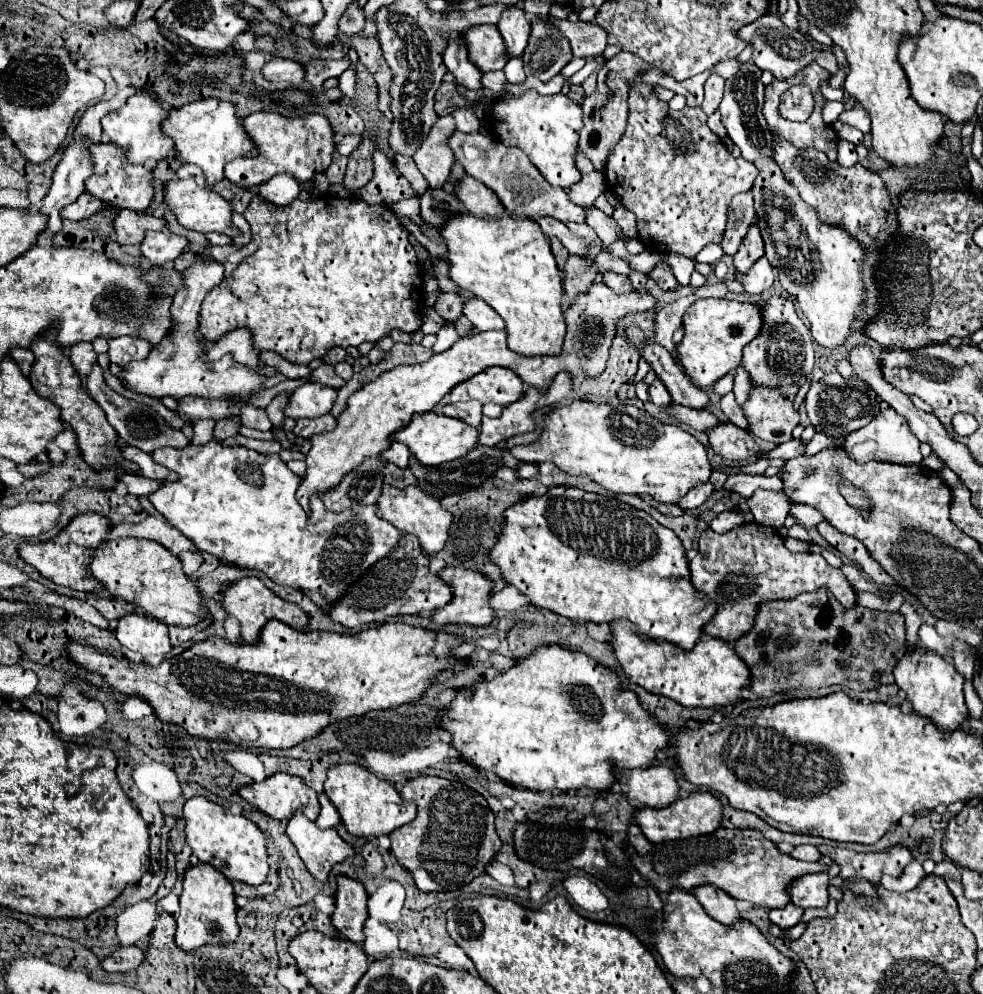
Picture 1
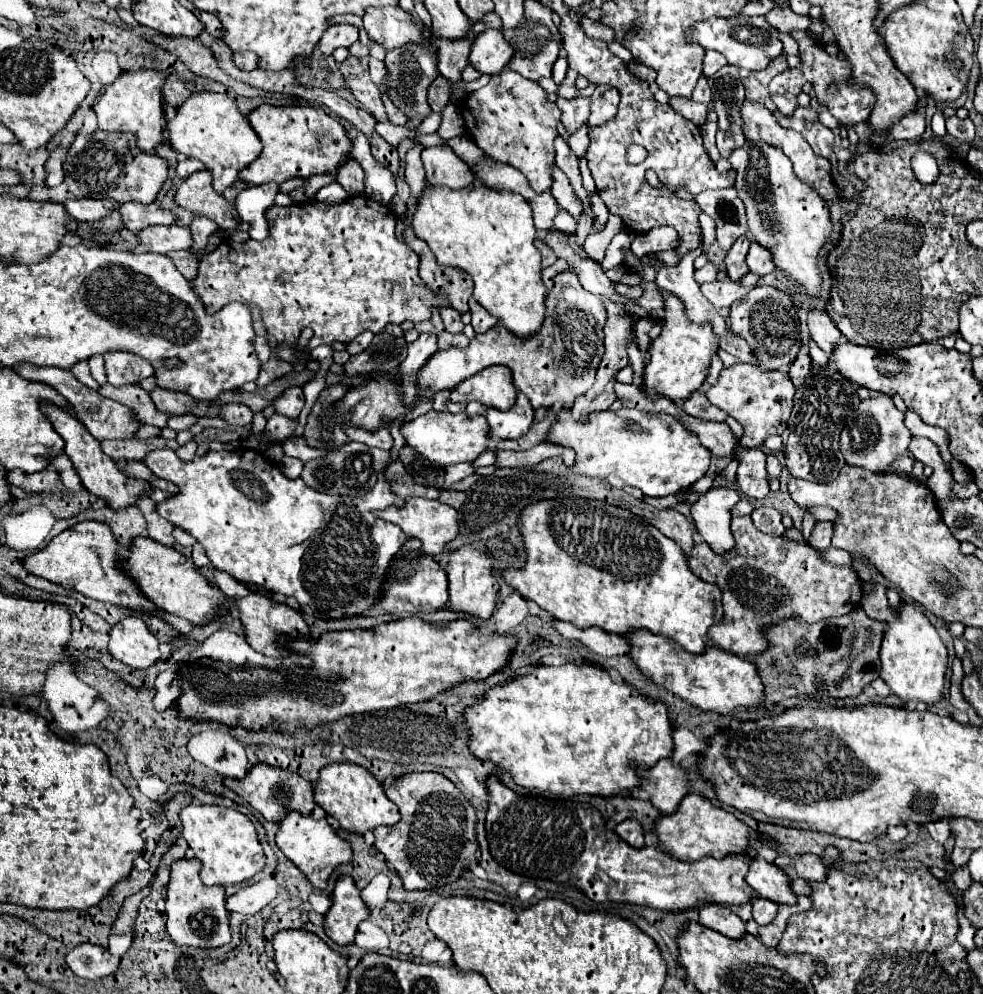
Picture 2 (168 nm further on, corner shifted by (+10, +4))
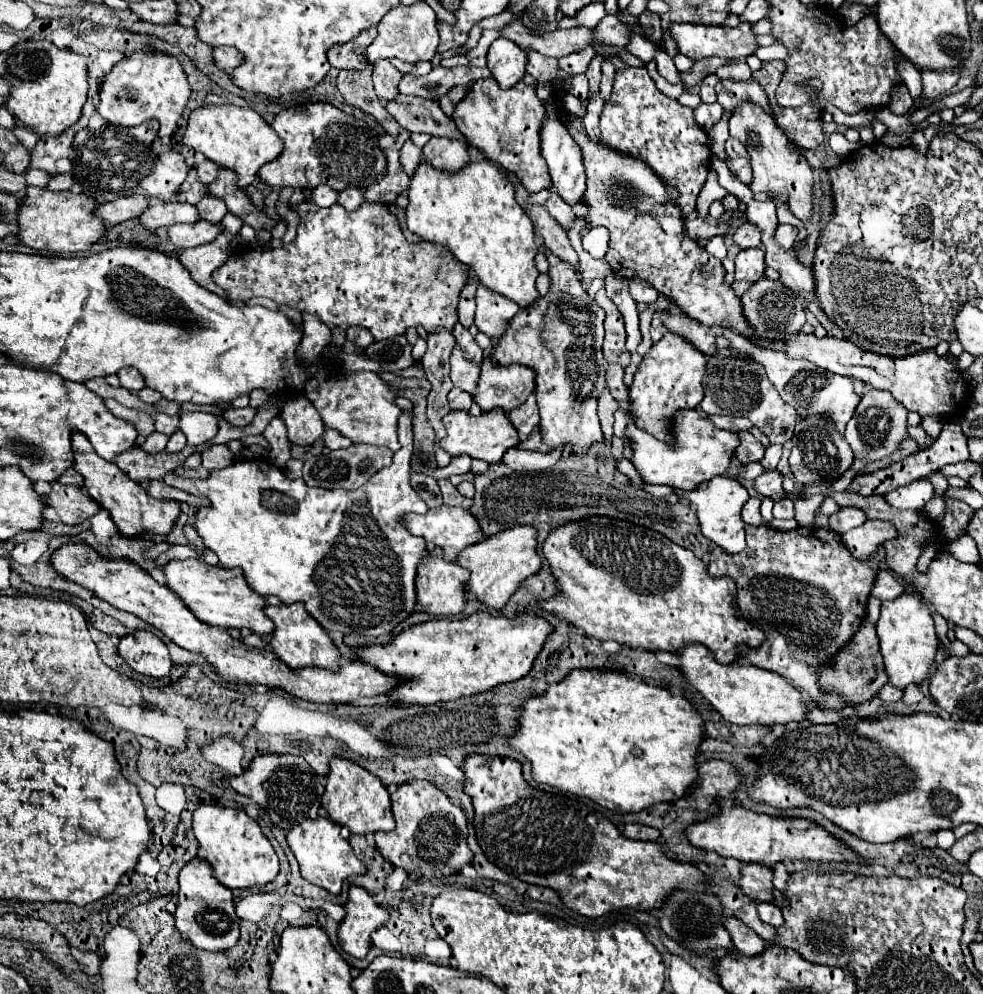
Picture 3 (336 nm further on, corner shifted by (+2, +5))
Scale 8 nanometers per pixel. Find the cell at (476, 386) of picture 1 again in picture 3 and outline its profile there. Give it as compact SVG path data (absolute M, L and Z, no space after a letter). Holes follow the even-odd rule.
M483 361L473 401L483 411L499 407L505 413L509 413L521 403L525 403L525 399L533 389L535 389L535 373L529 367L525 365L493 367L489 361Z

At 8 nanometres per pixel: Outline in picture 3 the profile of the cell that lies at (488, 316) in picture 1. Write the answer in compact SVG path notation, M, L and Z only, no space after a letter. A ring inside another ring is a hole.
M479 285L475 299L477 299L475 325L481 333L489 335L491 339L499 337L505 331L505 325L509 323L509 319L513 319L519 311L517 303L489 291L483 285Z

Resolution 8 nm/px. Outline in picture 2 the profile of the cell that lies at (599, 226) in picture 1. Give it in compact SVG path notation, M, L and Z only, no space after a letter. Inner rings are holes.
M551 164L551 178L553 178L553 184L551 184L551 194L553 198L557 200L557 204L567 210L569 214L573 214L573 218L579 218L581 212L583 212L583 204L581 200L577 198L577 194L573 192L571 184L569 184L569 178L555 166Z

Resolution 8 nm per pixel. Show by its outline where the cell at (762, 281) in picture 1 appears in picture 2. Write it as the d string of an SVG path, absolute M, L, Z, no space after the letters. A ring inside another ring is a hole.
M753 242L749 248L749 254L747 254L747 266L751 272L757 272L757 274L773 272L775 270L773 252L769 248L763 248L761 244Z

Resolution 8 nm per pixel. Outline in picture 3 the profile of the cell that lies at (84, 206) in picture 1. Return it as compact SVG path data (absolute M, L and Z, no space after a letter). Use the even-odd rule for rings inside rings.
M129 195L129 197L119 197L111 203L103 203L95 209L95 215L105 221L107 227L113 227L117 223L123 223L127 219L139 217L147 207L147 199L141 195Z

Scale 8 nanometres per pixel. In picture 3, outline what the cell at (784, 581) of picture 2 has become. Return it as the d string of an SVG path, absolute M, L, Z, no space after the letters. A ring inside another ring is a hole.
M745 525L747 533L747 547L737 553L729 555L721 551L721 547L715 547L709 553L709 575L713 577L731 577L737 583L737 607L741 615L753 627L761 629L765 633L765 641L759 647L747 647L741 645L739 655L761 669L773 671L781 677L787 677L787 683L791 683L795 689L803 691L811 701L819 703L825 709L843 711L845 703L841 697L823 695L817 687L817 667L831 659L857 631L861 621L865 619L867 611L867 599L871 595L871 587L877 575L875 565L867 561L859 561L841 543L841 537L831 529L821 527L797 527L793 531L777 531L773 527L755 527Z

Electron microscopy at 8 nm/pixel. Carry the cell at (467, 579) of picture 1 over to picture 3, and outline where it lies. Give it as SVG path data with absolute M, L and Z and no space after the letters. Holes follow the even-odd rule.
M513 527L509 531L487 537L475 545L465 547L457 555L457 563L471 571L465 591L471 593L479 603L485 603L489 609L501 611L507 599L517 591L521 581L541 569L541 557L537 555L537 531L533 527Z

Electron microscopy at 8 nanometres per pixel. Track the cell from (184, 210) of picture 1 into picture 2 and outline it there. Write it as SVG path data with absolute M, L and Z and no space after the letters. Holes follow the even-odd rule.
M195 172L187 180L181 182L175 202L193 214L209 216L217 222L221 230L233 230L239 226L239 216L235 210L235 204L227 202L221 194L217 194L211 186L213 176L205 172Z

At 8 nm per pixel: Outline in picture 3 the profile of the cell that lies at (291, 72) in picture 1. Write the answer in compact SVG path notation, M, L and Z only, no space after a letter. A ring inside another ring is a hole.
M215 47L213 59L215 59L217 67L221 67L225 71L233 71L235 67L239 67L239 63L245 63L245 55L241 55L235 47Z

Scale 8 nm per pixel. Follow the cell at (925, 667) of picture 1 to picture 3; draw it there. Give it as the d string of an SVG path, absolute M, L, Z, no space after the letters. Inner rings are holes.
M903 593L895 601L883 601L881 619L877 621L877 635L881 641L881 655L889 683L893 683L897 689L905 689L911 683L921 685L925 679L929 679L939 651L939 637L935 633L931 611L921 599L917 599L917 595Z

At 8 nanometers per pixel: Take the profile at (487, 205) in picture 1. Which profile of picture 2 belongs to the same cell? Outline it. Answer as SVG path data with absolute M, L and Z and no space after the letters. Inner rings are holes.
M423 148L421 160L427 172L427 182L433 186L461 190L473 182L471 168L457 158L451 148Z

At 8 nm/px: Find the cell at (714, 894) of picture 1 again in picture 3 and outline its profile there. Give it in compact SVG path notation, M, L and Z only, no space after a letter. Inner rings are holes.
M725 917L723 923L725 923L725 929L729 931L731 941L733 941L737 951L741 951L743 955L759 955L759 953L763 953L765 941L753 929L749 929L741 919Z

